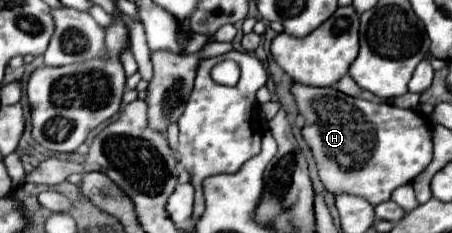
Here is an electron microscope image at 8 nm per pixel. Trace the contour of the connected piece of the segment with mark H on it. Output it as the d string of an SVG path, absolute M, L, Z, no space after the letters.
M294 84L292 94L306 118L302 134L314 152L318 176L328 192L356 194L376 206L390 200L398 186L412 182L432 160L432 126L414 110L366 102L340 94L336 88Z

